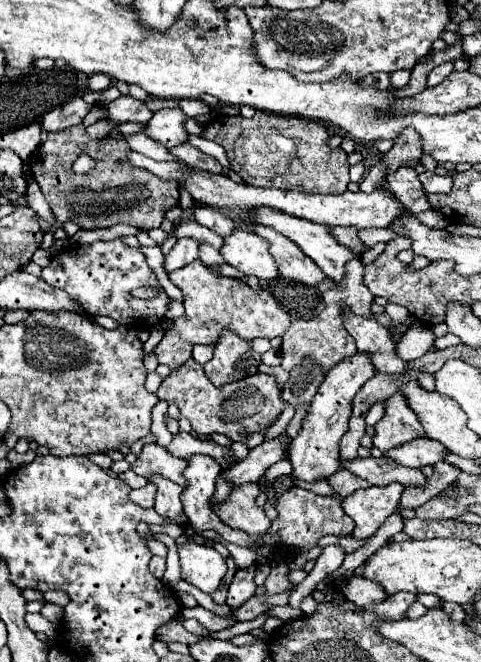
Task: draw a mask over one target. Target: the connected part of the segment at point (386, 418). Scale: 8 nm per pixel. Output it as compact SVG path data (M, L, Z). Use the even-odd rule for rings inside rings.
M397 393L389 397L385 401L385 415L375 425L373 445L385 453L393 447L399 447L401 443L407 443L423 435L425 431L409 403L405 403L405 395Z

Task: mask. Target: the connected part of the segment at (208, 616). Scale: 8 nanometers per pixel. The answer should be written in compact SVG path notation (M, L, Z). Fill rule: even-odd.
M203 607L183 609L183 615L191 615L191 617L195 617L195 619L199 621L199 625L201 625L203 629L207 629L207 631L221 631L221 629L225 629L225 627L229 627L229 625L235 623L235 619L233 619L231 615L229 615L227 619L223 619L223 617L217 617L217 615L209 613L209 611L203 609Z

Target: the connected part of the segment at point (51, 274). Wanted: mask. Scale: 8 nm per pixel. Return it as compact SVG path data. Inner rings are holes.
M99 241L91 245L71 245L61 253L51 257L51 263L43 269L41 275L49 285L59 287L69 293L71 299L77 299L85 311L91 315L107 315L119 321L119 325L133 327L143 321L143 327L155 327L157 319L163 319L169 297L161 289L155 273L145 263L145 255L139 249L127 247L123 241ZM133 287L153 287L157 297L151 301L137 301L131 297Z

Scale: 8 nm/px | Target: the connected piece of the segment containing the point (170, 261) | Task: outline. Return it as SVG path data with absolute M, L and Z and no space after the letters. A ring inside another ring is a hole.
M179 239L177 245L171 249L171 253L165 257L163 269L167 273L171 273L171 271L175 271L175 269L179 269L179 267L195 261L199 257L197 255L197 245L199 243L195 239Z

